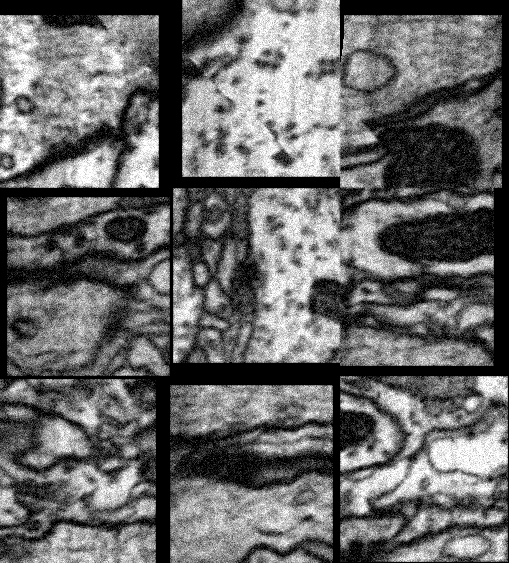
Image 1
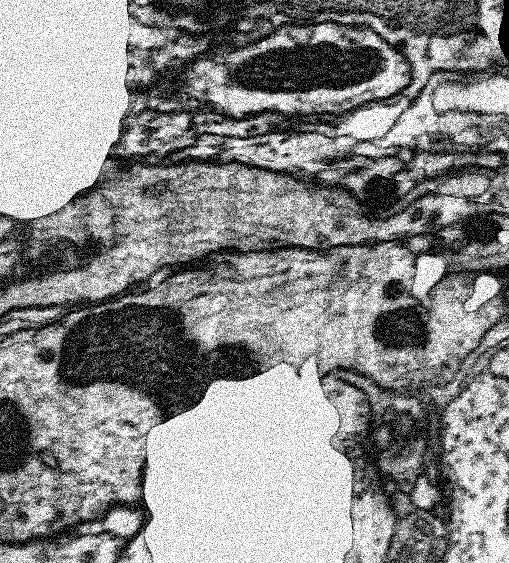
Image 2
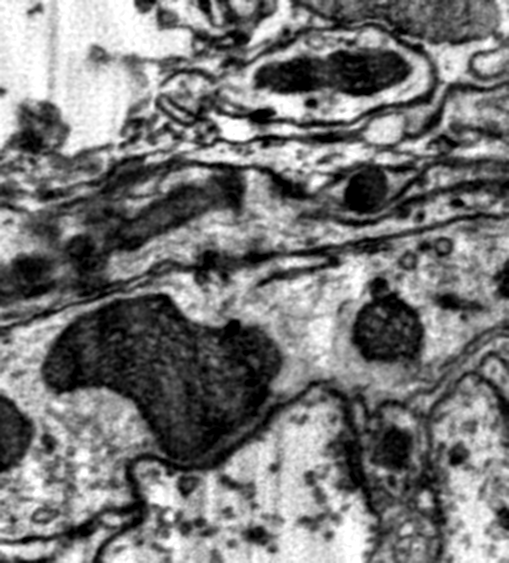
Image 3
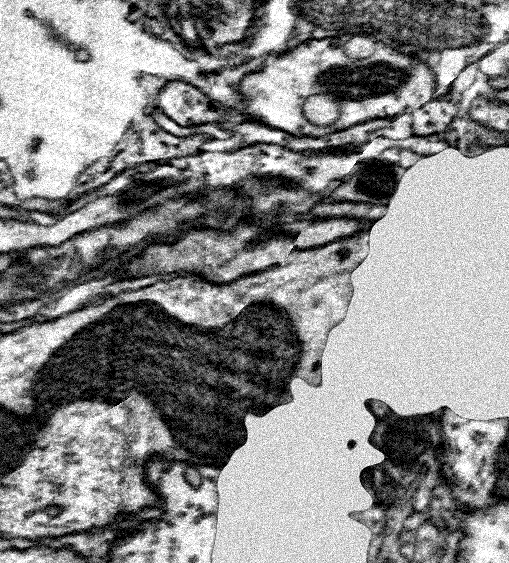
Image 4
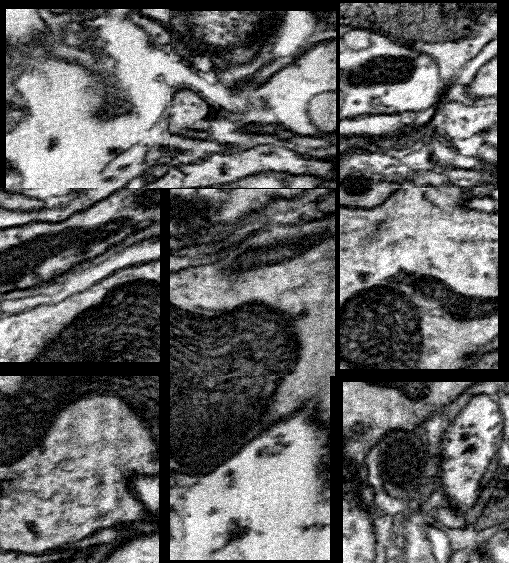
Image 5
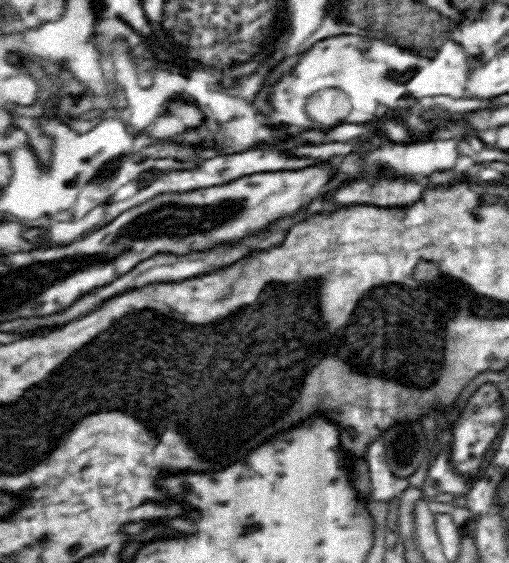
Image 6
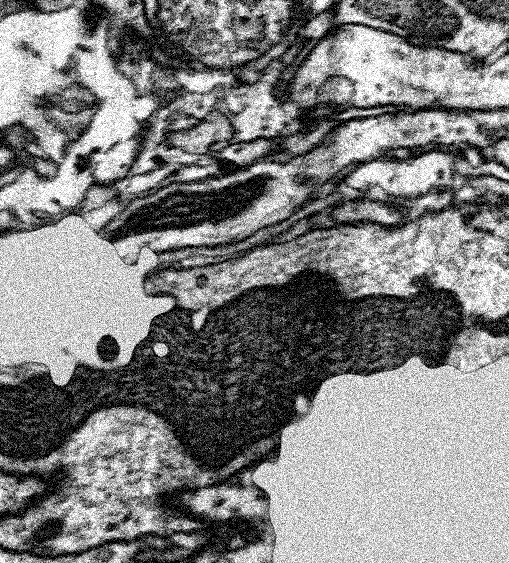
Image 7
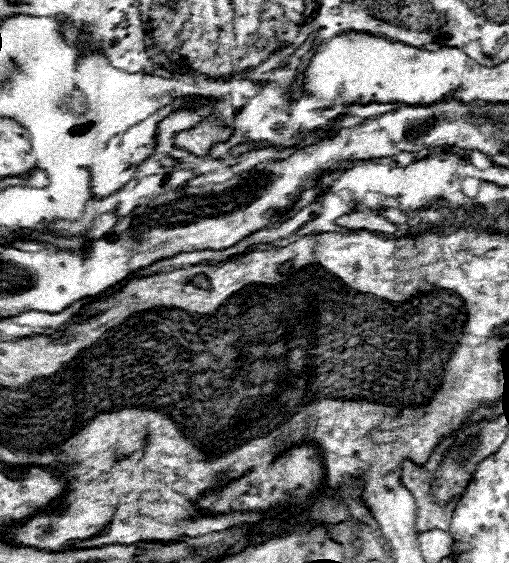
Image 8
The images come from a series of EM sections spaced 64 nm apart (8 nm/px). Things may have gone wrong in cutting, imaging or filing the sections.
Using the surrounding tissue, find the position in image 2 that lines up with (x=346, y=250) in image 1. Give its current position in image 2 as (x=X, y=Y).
(x=188, y=79)

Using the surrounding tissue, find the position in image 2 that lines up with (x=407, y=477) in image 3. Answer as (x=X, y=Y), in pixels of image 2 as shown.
(x=421, y=480)

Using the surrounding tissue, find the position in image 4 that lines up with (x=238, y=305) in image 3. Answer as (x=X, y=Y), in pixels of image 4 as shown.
(x=228, y=313)

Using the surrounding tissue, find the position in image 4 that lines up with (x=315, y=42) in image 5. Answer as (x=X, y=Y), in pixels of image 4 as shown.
(x=309, y=39)

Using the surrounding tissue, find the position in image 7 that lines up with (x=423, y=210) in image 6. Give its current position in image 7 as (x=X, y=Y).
(x=416, y=221)

